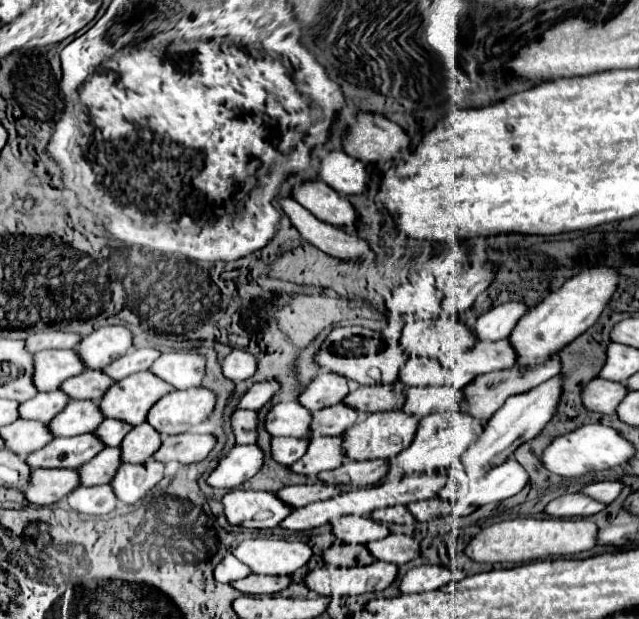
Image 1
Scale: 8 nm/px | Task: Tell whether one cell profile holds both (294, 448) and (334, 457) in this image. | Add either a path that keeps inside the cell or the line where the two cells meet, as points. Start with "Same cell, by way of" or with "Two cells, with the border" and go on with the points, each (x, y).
Two cells, with the border (290, 467), (291, 465), (293, 465), (293, 463), (295, 463), (295, 461), (298, 461), (303, 455), (305, 455), (309, 446), (309, 441)

